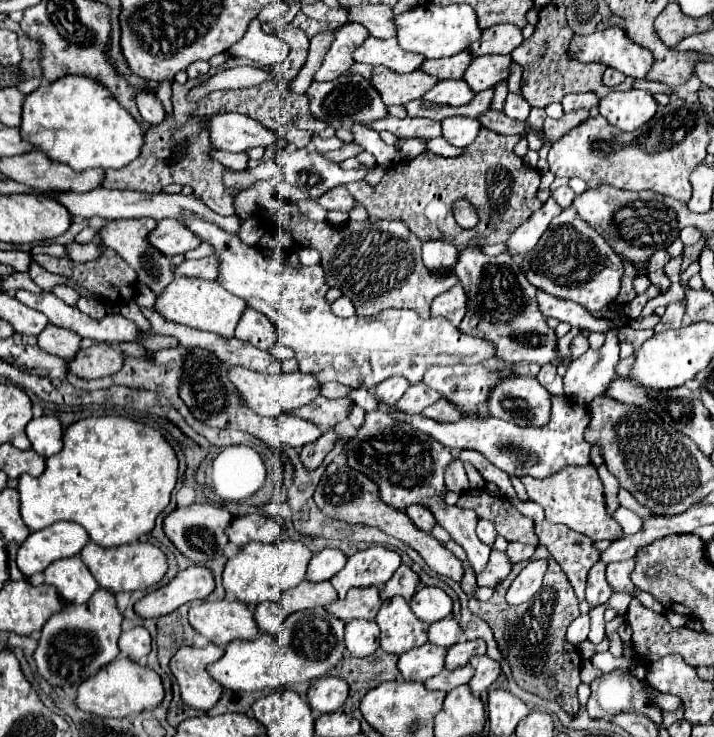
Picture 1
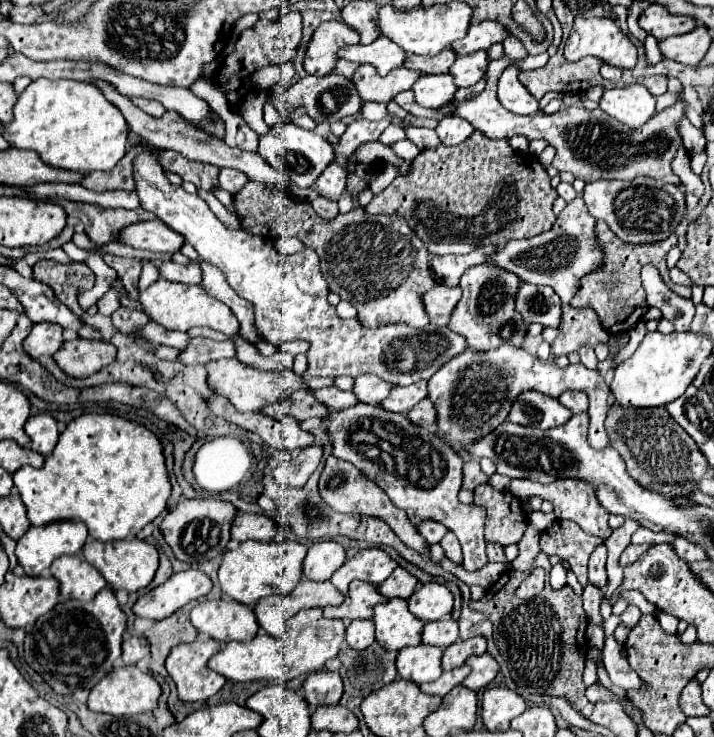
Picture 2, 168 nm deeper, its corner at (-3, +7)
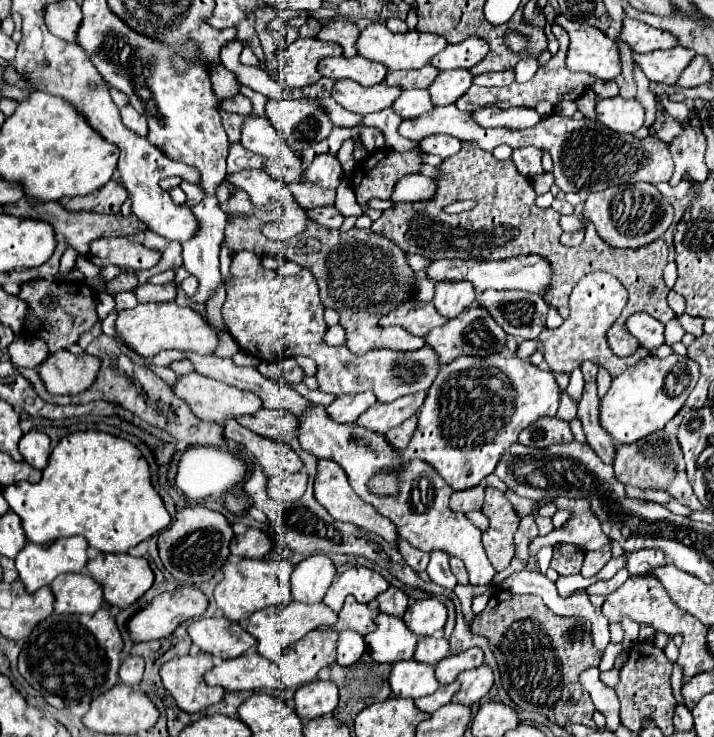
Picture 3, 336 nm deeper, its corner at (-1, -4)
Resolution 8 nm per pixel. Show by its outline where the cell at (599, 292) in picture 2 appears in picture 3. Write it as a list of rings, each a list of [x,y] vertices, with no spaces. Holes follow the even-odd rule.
[[[462,142],[462,148],[458,154],[446,158],[446,162],[440,166],[440,170],[444,172],[442,178],[438,178],[438,190],[432,202],[414,202],[414,204],[396,204],[392,210],[384,210],[382,216],[372,224],[372,232],[378,232],[382,236],[386,236],[388,240],[392,240],[394,244],[398,244],[406,254],[420,254],[428,260],[438,260],[438,258],[472,258],[472,260],[506,260],[512,256],[528,256],[528,254],[538,254],[542,256],[546,262],[550,262],[552,266],[552,280],[548,286],[548,294],[544,296],[546,302],[550,306],[554,306],[558,310],[558,314],[562,318],[568,316],[568,296],[574,288],[574,284],[578,284],[578,280],[582,276],[586,276],[586,272],[610,272],[612,276],[616,276],[624,288],[628,290],[628,304],[622,312],[622,316],[614,322],[607,332],[607,340],[609,346],[614,350],[616,356],[626,358],[630,354],[634,354],[640,348],[640,342],[634,340],[634,336],[630,336],[624,328],[624,322],[630,314],[644,310],[650,316],[654,316],[656,320],[660,320],[662,324],[666,324],[668,320],[674,318],[672,308],[666,302],[668,296],[668,286],[662,280],[662,270],[668,262],[668,246],[664,244],[662,238],[636,248],[636,250],[622,250],[622,248],[612,248],[608,246],[596,232],[596,228],[590,224],[586,228],[586,238],[584,244],[580,244],[578,248],[566,248],[560,244],[560,214],[552,208],[540,210],[534,200],[536,200],[536,192],[532,182],[522,176],[512,160],[496,160],[492,154],[488,154],[486,150],[482,150],[480,146],[476,146],[474,142]],[[472,198],[476,200],[476,208],[472,212],[460,212],[460,214],[446,214],[442,212],[442,208],[446,204],[452,204],[456,200],[466,200]]]

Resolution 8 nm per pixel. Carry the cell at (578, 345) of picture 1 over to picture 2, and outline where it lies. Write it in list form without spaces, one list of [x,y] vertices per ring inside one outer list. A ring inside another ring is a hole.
[[[582,345],[580,349],[578,349],[578,353],[580,353],[580,361],[586,365],[586,367],[596,367],[596,355],[594,355],[594,349],[590,347],[590,345]]]

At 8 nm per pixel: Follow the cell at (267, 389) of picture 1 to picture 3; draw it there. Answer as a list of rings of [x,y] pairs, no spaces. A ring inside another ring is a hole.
[[[190,372],[190,374],[182,376],[174,386],[174,394],[190,406],[194,416],[198,416],[200,420],[206,420],[206,422],[222,422],[222,416],[238,418],[244,414],[254,414],[254,412],[258,412],[258,408],[262,408],[262,402],[252,392],[244,392],[234,386],[222,384],[218,380],[210,380],[198,372]]]

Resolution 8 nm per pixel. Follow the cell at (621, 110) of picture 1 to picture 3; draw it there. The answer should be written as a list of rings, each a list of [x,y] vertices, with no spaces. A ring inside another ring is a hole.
[[[604,98],[596,104],[596,116],[604,126],[620,134],[634,134],[644,124],[644,108],[636,98]]]

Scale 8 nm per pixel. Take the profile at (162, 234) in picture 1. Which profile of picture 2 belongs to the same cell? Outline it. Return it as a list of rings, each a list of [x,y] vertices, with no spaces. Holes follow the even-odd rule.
[[[160,219],[130,225],[124,233],[120,233],[120,241],[124,245],[154,253],[176,253],[184,245],[184,237],[180,237],[180,233],[172,233],[172,229],[168,229],[168,225]]]

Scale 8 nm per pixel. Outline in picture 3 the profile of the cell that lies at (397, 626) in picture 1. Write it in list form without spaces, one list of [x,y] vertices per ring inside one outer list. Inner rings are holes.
[[[378,614],[376,630],[364,636],[368,652],[378,664],[394,664],[398,660],[410,660],[416,650],[418,636],[406,628],[402,618]]]

